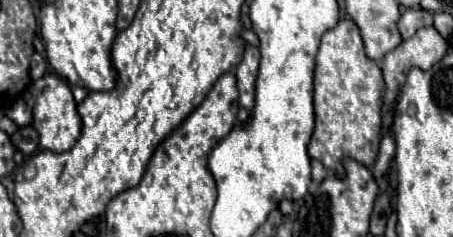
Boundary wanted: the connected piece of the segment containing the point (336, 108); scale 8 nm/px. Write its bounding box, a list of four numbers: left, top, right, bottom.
[307,18,383,176]

